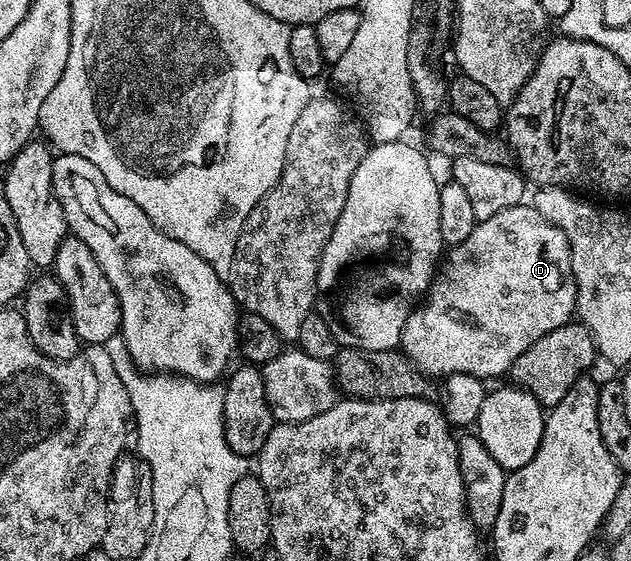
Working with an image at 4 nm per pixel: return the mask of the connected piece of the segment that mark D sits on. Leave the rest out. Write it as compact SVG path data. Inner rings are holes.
M523 202L508 210L500 210L500 214L492 214L492 218L477 221L472 234L469 234L464 242L451 247L445 253L440 264L440 271L430 281L430 287L425 293L424 299L411 312L408 322L404 326L400 348L421 372L431 378L445 378L459 372L460 374L478 376L483 382L486 382L489 381L489 376L505 377L510 371L512 362L516 362L516 358L520 358L520 354L524 354L524 350L528 350L528 346L532 346L532 342L544 338L544 334L552 334L552 330L556 330L556 326L571 323L577 307L578 287L572 274L572 258L570 257L568 238L564 238L562 231L556 226L552 226L552 222L548 222L548 218L544 218L544 214L540 214L529 203Z

